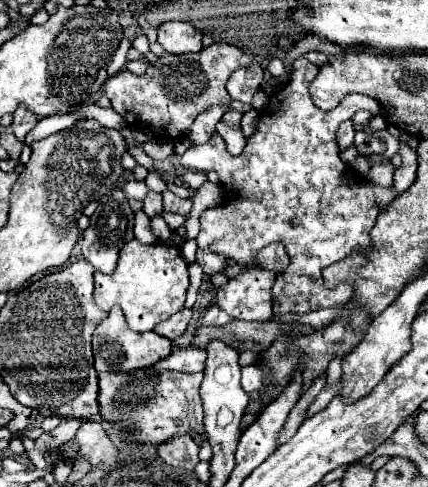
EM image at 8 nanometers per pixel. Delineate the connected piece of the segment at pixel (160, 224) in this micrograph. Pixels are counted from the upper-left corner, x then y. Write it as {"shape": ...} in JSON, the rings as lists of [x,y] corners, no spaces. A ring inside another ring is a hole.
{"shape":[[[152,217],[152,233],[160,241],[168,241],[172,237],[172,229],[166,225],[166,221],[162,217]]]}

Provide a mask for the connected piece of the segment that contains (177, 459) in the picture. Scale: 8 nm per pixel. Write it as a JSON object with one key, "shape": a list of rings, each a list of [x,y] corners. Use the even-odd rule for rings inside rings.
{"shape":[[[188,435],[170,439],[168,443],[160,445],[158,447],[158,455],[168,465],[184,467],[188,471],[192,471],[200,463],[200,459],[198,459],[198,443],[192,437],[188,437]]]}

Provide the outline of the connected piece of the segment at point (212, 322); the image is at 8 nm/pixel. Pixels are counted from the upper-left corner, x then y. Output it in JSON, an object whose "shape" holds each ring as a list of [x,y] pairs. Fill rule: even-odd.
{"shape":[[[216,304],[207,308],[202,317],[202,324],[210,327],[222,326],[231,321],[232,317],[221,310]]]}

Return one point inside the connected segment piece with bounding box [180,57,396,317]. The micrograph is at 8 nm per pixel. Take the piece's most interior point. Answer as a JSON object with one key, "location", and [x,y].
{"location":[281,188]}

